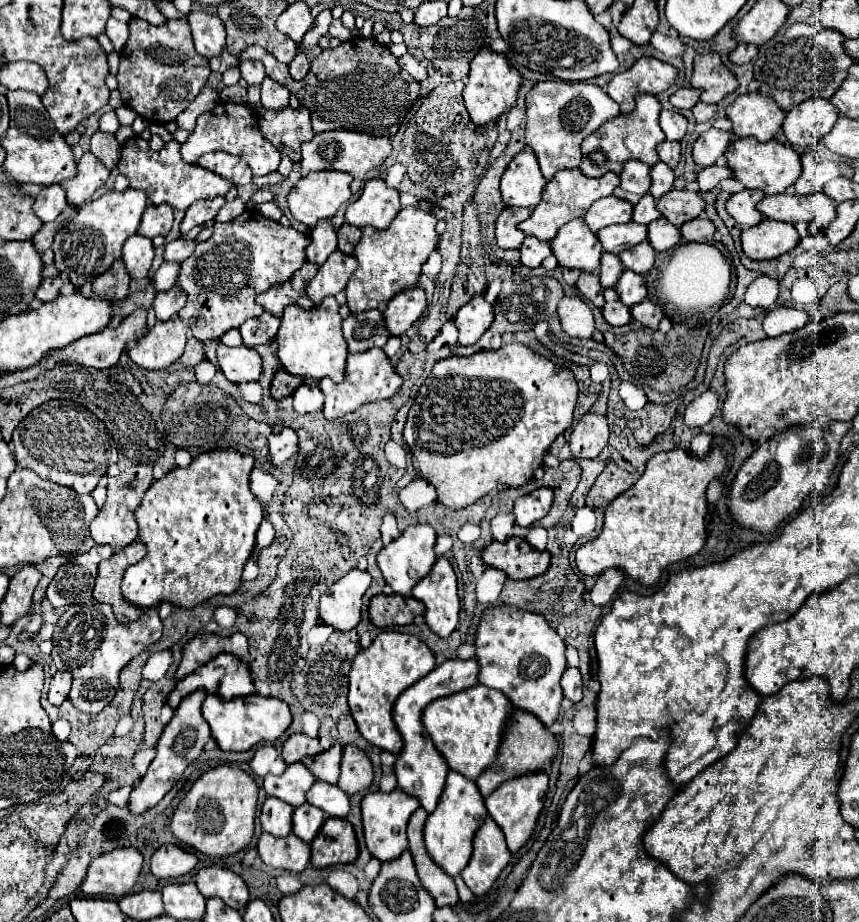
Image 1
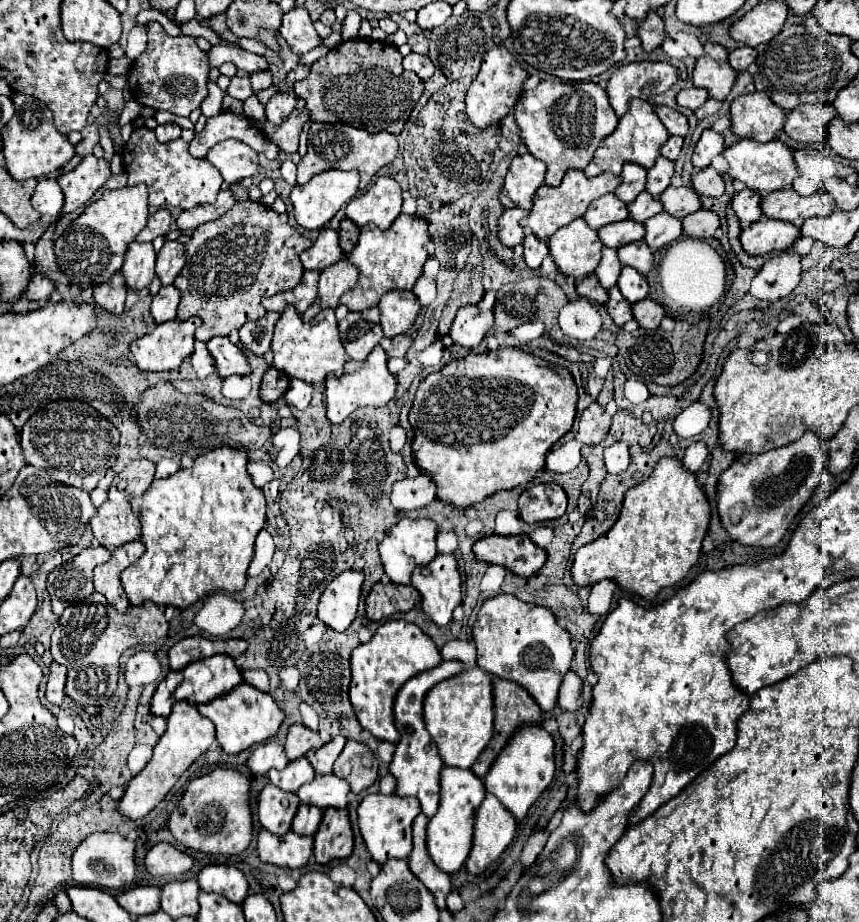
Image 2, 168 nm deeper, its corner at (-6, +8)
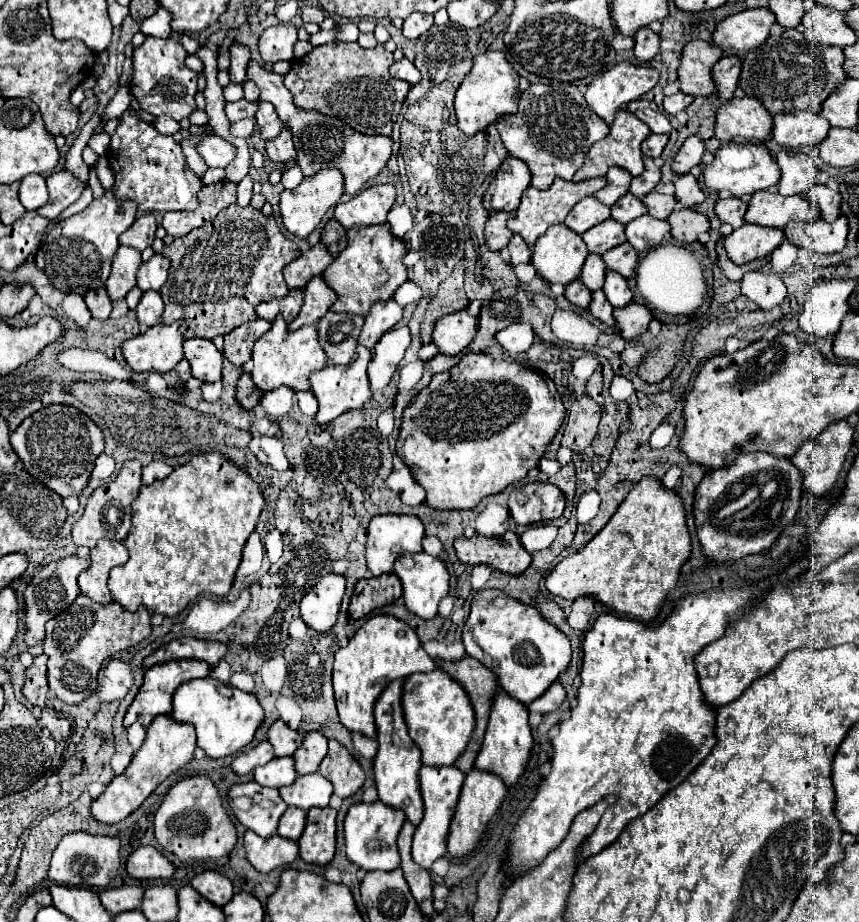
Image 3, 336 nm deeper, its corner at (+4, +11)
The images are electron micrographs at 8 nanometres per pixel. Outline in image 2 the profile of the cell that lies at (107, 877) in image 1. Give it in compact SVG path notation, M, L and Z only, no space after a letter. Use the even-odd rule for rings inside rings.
M95 833L81 843L73 855L73 881L85 887L121 889L135 879L135 841L117 833Z

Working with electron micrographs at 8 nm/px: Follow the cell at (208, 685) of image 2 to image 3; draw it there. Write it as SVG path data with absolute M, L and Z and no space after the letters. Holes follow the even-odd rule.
M175 660L175 662L157 664L155 668L149 668L145 672L143 684L141 684L141 688L139 688L139 692L137 692L131 708L127 710L123 726L129 728L133 722L139 722L143 728L147 728L155 716L171 712L171 708L173 708L171 698L173 698L173 692L177 690L179 684L195 680L195 678L205 678L205 676L209 676L209 672L211 672L211 666L203 664L203 662L197 662L197 660Z

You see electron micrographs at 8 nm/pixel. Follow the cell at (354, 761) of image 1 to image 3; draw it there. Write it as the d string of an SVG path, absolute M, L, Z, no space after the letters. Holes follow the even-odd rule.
M329 740L329 752L319 764L319 774L323 774L339 798L353 796L365 782L363 768L359 762L335 740Z

